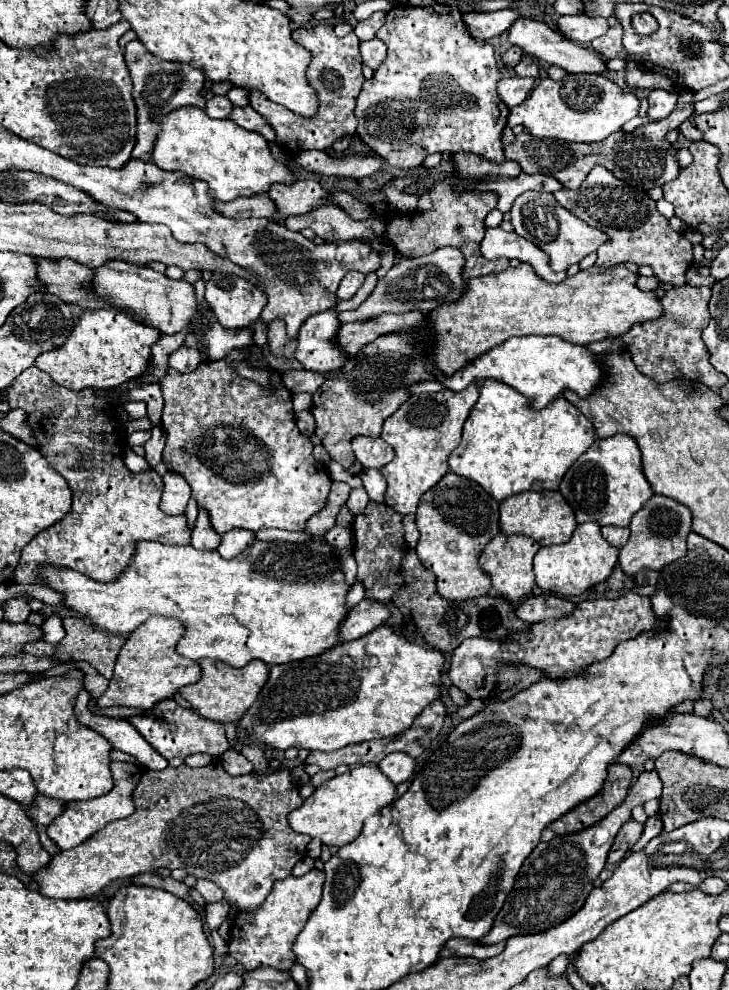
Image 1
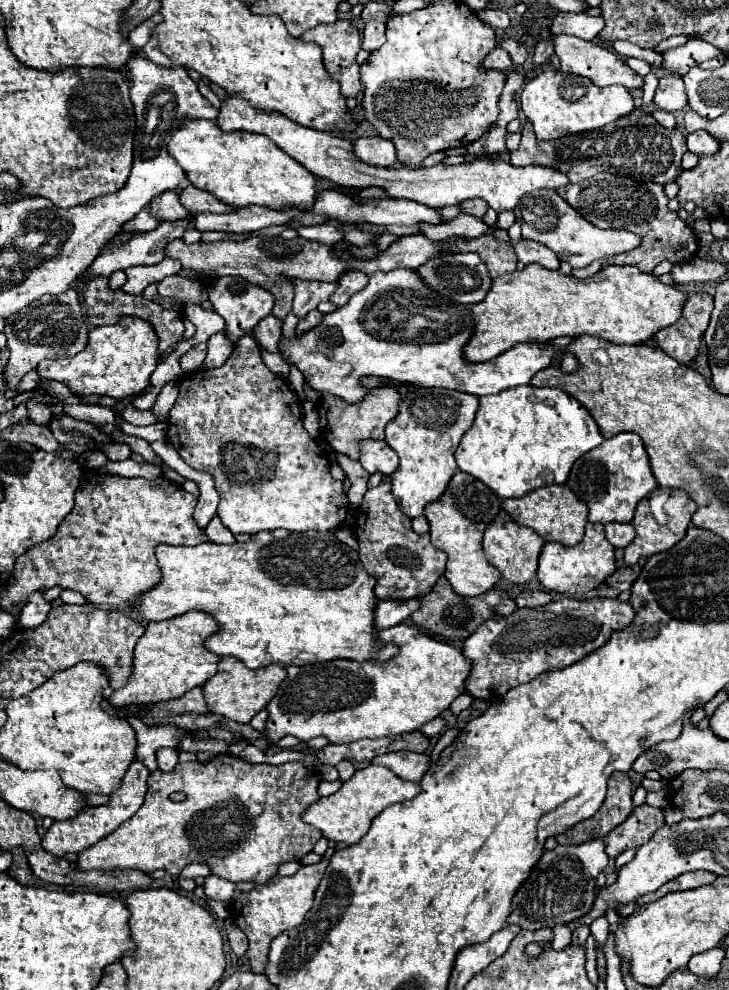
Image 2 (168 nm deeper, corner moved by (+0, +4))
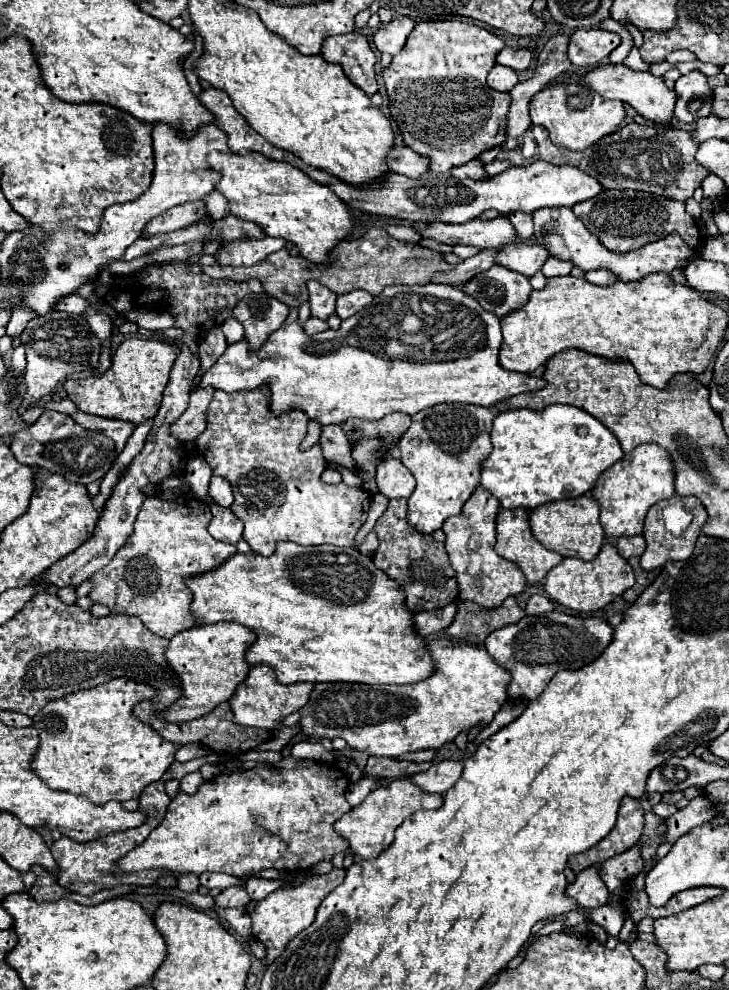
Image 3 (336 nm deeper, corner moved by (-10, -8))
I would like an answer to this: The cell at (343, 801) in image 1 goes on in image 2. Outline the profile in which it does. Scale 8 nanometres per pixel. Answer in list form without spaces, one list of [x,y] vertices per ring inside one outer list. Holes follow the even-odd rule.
[[[367,765],[363,769],[357,769],[355,775],[345,781],[337,793],[329,795],[329,797],[321,797],[319,801],[315,801],[309,809],[303,811],[301,819],[317,829],[321,829],[325,839],[331,841],[343,841],[347,845],[357,843],[369,829],[371,819],[375,815],[379,815],[385,807],[393,805],[393,803],[401,803],[401,801],[409,801],[419,793],[419,785],[415,785],[413,781],[403,781],[399,779],[393,771],[389,771],[387,767],[379,767],[379,765]]]

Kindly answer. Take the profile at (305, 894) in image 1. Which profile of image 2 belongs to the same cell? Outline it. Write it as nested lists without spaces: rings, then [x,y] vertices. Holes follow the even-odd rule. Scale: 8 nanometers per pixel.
[[[327,859],[319,861],[317,865],[303,865],[295,875],[291,877],[281,877],[277,875],[267,887],[255,887],[247,895],[239,897],[229,905],[229,913],[237,927],[247,935],[249,947],[245,957],[251,963],[251,971],[263,973],[267,963],[269,963],[269,945],[275,937],[279,937],[283,931],[295,929],[305,921],[305,915],[313,907],[315,891],[319,887],[319,881],[327,869]]]

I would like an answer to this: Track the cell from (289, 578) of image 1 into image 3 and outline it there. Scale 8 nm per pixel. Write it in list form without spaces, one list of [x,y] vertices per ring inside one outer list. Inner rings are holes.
[[[279,541],[277,543],[277,551],[271,557],[261,557],[257,555],[257,569],[247,569],[247,555],[233,555],[231,559],[227,559],[227,563],[223,563],[221,567],[217,567],[215,571],[207,573],[207,575],[197,575],[187,579],[187,587],[193,591],[193,603],[191,603],[191,611],[197,619],[197,623],[205,625],[205,623],[219,623],[219,621],[237,621],[245,627],[249,627],[251,631],[257,633],[257,641],[251,645],[249,649],[249,663],[251,665],[271,665],[277,673],[277,679],[283,685],[291,685],[291,683],[299,683],[299,681],[311,681],[311,683],[365,683],[365,685],[389,685],[389,683],[397,683],[397,685],[409,685],[409,683],[419,683],[425,681],[427,675],[433,675],[435,671],[435,661],[431,659],[431,653],[427,651],[427,641],[423,635],[417,635],[415,625],[413,625],[413,613],[405,607],[405,591],[403,587],[389,579],[381,569],[375,567],[375,563],[371,561],[371,557],[361,555],[357,549],[353,547],[335,547],[335,545],[317,545],[317,547],[303,547],[291,541]]]

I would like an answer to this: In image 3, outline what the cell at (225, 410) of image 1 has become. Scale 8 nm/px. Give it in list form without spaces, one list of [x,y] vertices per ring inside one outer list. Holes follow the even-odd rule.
[[[215,391],[213,401],[207,409],[207,431],[203,435],[199,435],[197,439],[197,453],[205,457],[205,461],[211,465],[213,475],[223,475],[225,479],[229,479],[233,493],[235,493],[235,501],[231,505],[231,511],[243,521],[245,531],[243,537],[245,541],[251,545],[253,551],[257,551],[263,557],[269,557],[275,551],[275,543],[277,541],[293,541],[299,545],[323,545],[323,543],[331,543],[337,547],[355,547],[355,535],[359,531],[359,527],[365,523],[367,519],[367,511],[369,511],[369,503],[371,503],[371,495],[365,493],[361,487],[347,487],[345,483],[339,485],[327,485],[321,481],[321,473],[325,471],[325,459],[321,455],[319,445],[313,445],[309,451],[299,451],[299,443],[303,441],[303,437],[307,435],[307,415],[299,415],[295,411],[295,415],[271,415],[271,409],[267,407],[267,391],[249,391],[249,393],[235,393],[235,395],[225,395],[223,391]]]

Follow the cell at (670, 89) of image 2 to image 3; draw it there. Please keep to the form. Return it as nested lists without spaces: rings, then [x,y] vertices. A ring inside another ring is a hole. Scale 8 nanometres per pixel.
[[[693,69],[675,81],[675,93],[679,101],[675,105],[675,117],[681,123],[695,123],[713,111],[713,89],[707,83],[707,75]]]

